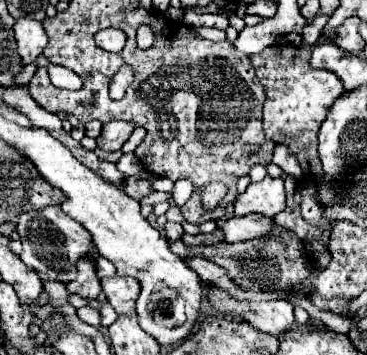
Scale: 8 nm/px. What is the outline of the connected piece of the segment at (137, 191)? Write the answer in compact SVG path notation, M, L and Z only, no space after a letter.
M137 176L127 178L127 182L123 184L123 190L125 190L131 198L135 198L135 200L141 200L143 196L147 196L147 194L153 192L151 182L149 182L149 180L141 180L141 178L137 178Z

